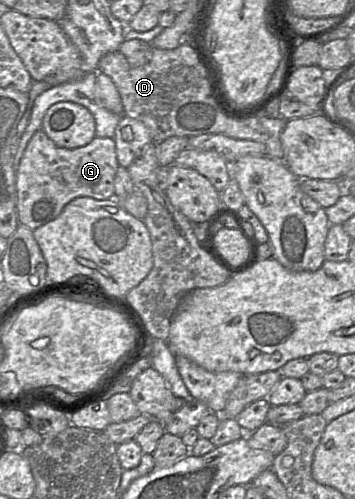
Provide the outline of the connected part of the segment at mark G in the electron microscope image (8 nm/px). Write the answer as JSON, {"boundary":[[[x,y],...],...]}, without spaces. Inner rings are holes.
{"boundary":[[[40,129],[30,139],[16,172],[18,225],[24,224],[32,231],[56,219],[73,199],[90,197],[96,200],[115,198],[114,178],[119,167],[115,142],[112,138],[94,137],[86,146],[60,148]]]}

